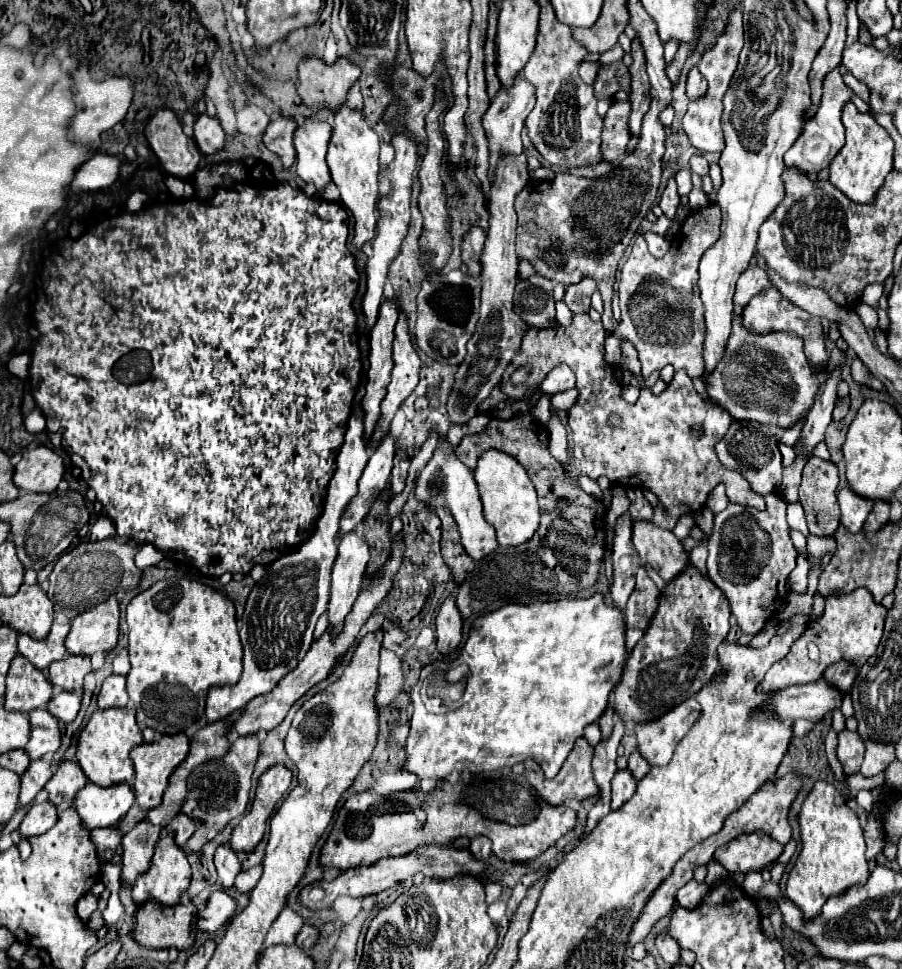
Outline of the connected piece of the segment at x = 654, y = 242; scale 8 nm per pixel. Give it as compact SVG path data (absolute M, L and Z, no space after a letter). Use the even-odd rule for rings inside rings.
M646 233L644 237L646 237L648 249L650 249L650 253L652 253L654 257L662 257L662 255L668 251L668 247L670 247L670 241L668 241L666 237L656 235L656 233Z

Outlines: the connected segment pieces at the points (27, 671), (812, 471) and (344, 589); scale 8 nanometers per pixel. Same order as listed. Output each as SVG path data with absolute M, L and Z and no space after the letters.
M16 655L6 677L6 707L10 711L28 713L36 707L44 707L52 699L54 687L46 673L28 663L22 655Z
M812 457L800 483L800 503L806 511L808 529L818 537L834 537L840 525L840 507L836 501L838 467L832 461Z
M354 531L342 535L338 543L338 557L332 569L332 595L328 603L328 625L332 635L342 631L344 619L352 611L352 605L360 593L368 559L370 553L364 537L358 537Z

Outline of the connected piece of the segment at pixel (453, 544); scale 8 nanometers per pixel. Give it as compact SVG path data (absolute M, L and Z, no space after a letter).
M438 511L438 517L442 521L442 557L444 563L450 567L454 581L460 585L466 579L466 575L474 569L474 561L468 557L460 543L458 527L452 515L448 515L448 511Z

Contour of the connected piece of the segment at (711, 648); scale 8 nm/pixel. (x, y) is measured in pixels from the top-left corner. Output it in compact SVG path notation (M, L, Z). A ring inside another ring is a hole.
M688 567L688 571L666 585L648 631L630 653L622 681L614 691L612 709L616 715L624 723L648 723L698 693L718 671L716 647L728 631L728 599L698 569Z

